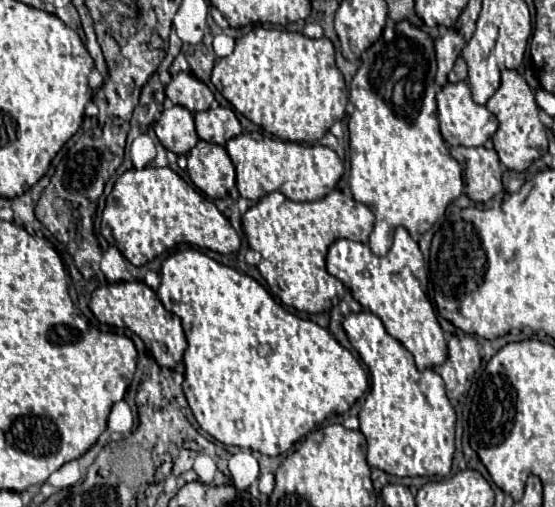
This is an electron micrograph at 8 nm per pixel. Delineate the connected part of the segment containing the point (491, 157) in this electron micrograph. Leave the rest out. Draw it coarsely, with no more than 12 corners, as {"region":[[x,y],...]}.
{"region":[[457,146],[465,191],[485,203],[503,189],[495,149]]}

